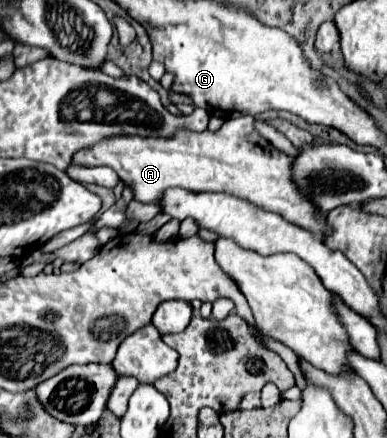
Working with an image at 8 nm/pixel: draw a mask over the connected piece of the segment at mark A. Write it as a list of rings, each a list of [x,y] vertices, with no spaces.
[[[254,117],[226,119],[216,131],[176,131],[170,139],[142,139],[138,135],[122,135],[114,139],[102,139],[86,151],[77,151],[71,164],[86,167],[106,165],[112,167],[122,183],[132,189],[134,201],[160,203],[162,193],[168,187],[182,187],[194,193],[200,191],[222,191],[248,199],[258,207],[282,215],[288,223],[328,237],[332,227],[326,219],[316,217],[316,209],[302,195],[292,181],[294,157],[278,151],[268,139],[254,129]]]

